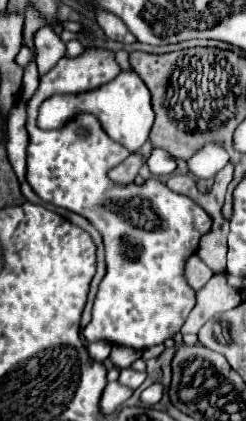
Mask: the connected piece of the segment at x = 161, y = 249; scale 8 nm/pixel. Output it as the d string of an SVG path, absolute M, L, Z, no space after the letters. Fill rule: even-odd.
M89 48L89 52L77 56L77 58L61 58L43 78L35 92L35 96L27 104L27 132L29 132L29 146L27 146L27 182L33 188L33 192L55 206L67 208L71 212L77 212L93 222L93 226L101 232L105 242L105 262L107 262L107 274L103 282L99 284L99 292L95 296L93 304L93 320L83 330L85 340L107 340L111 344L123 344L137 350L151 348L155 344L163 344L167 338L177 334L189 316L191 308L195 305L195 291L190 289L184 273L187 258L197 250L197 244L203 234L209 232L211 218L209 214L195 204L191 198L181 196L173 190L169 190L159 180L147 180L145 184L129 184L121 186L107 178L109 168L115 168L127 158L127 150L109 140L109 136L103 132L99 120L93 114L77 114L73 120L69 120L59 130L41 130L37 126L37 110L53 94L81 94L93 88L99 88L107 82L111 82L121 72L119 64L115 62L113 52L109 50L97 50ZM85 128L89 130L87 138L77 136L77 130Z

